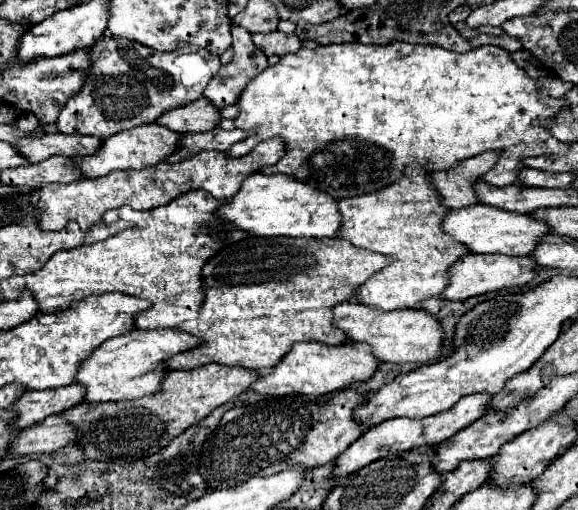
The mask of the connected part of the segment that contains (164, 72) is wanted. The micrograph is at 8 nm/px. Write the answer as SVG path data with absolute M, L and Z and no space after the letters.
M103 35L91 47L91 73L87 75L87 81L79 91L79 95L69 99L63 111L59 113L57 127L65 135L79 133L79 135L93 135L93 137L107 139L119 131L153 123L159 115L163 115L163 111L183 107L199 99L203 95L203 89L211 81L211 77L219 71L219 67L221 67L219 57L211 55L207 49L183 47L179 51L159 53L155 49L147 49L145 45L139 45L137 41Z

